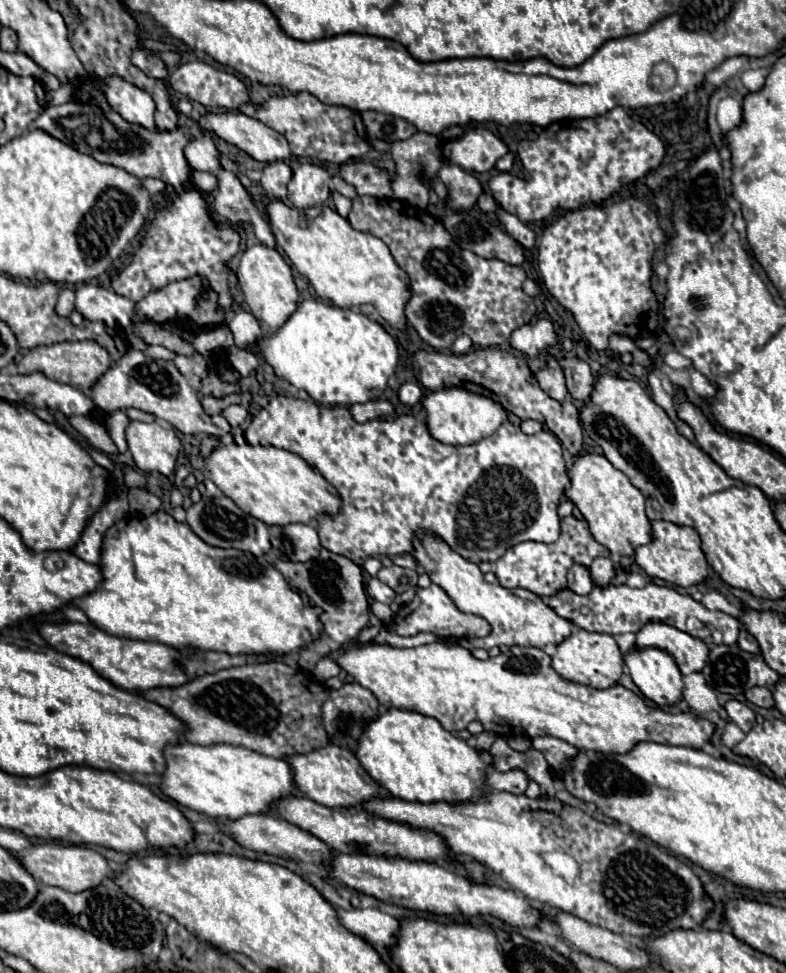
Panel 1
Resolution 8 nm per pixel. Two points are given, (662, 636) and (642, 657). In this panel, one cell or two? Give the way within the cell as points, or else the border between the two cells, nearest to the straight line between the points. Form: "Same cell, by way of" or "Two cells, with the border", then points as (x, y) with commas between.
Two cells, with the border (636, 645), (638, 648), (656, 647), (665, 650), (673, 656), (683, 675)

